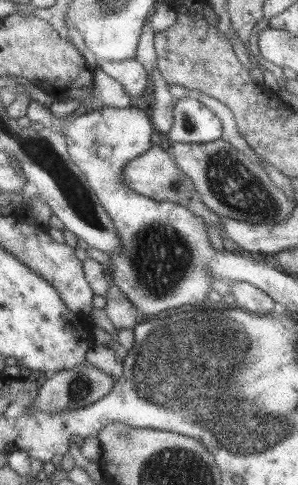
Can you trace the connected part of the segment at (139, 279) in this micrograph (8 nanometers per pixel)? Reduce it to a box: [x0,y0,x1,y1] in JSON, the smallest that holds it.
[26,101,216,318]

